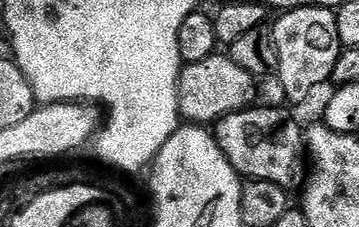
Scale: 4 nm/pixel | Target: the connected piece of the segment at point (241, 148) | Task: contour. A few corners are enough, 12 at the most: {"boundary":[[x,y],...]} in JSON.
{"boundary":[[253,105],[215,124],[245,180],[295,192],[306,131],[280,107]]}

